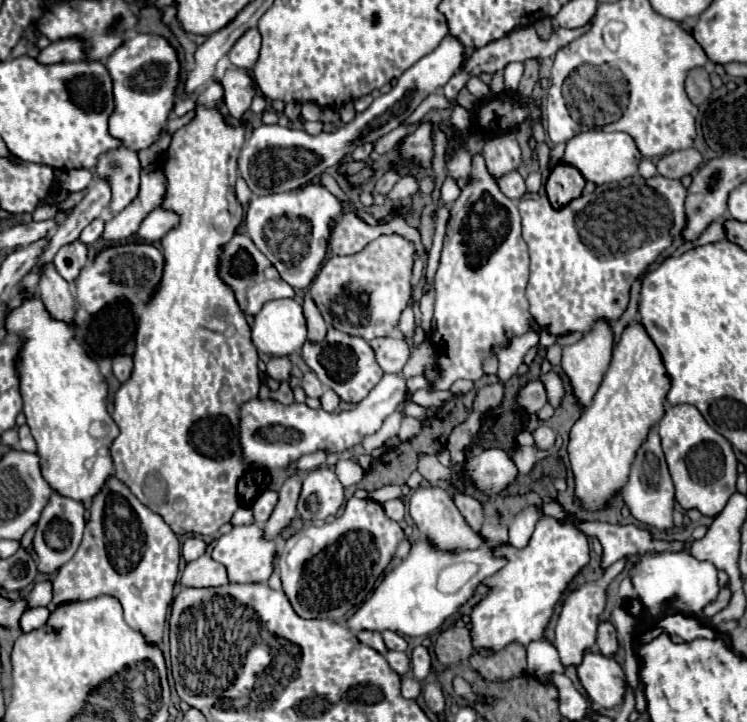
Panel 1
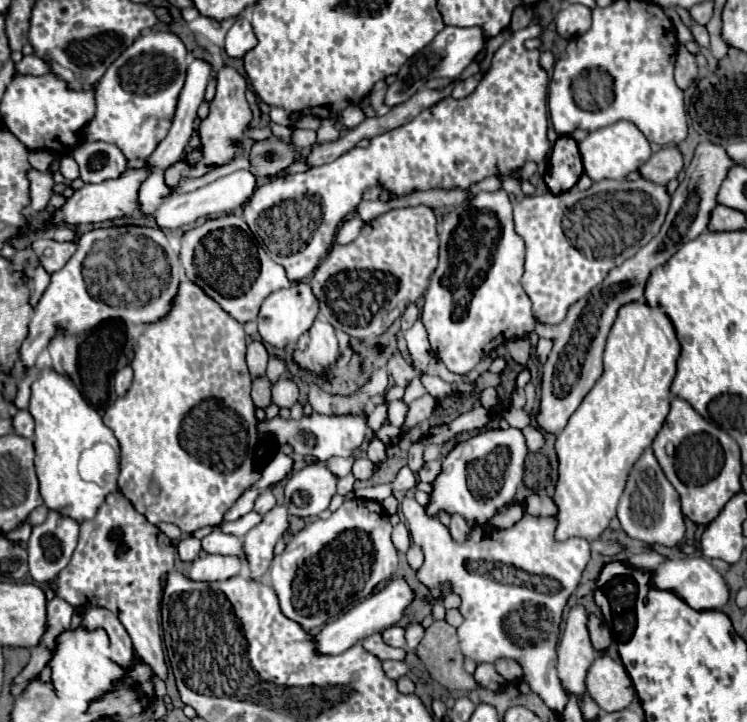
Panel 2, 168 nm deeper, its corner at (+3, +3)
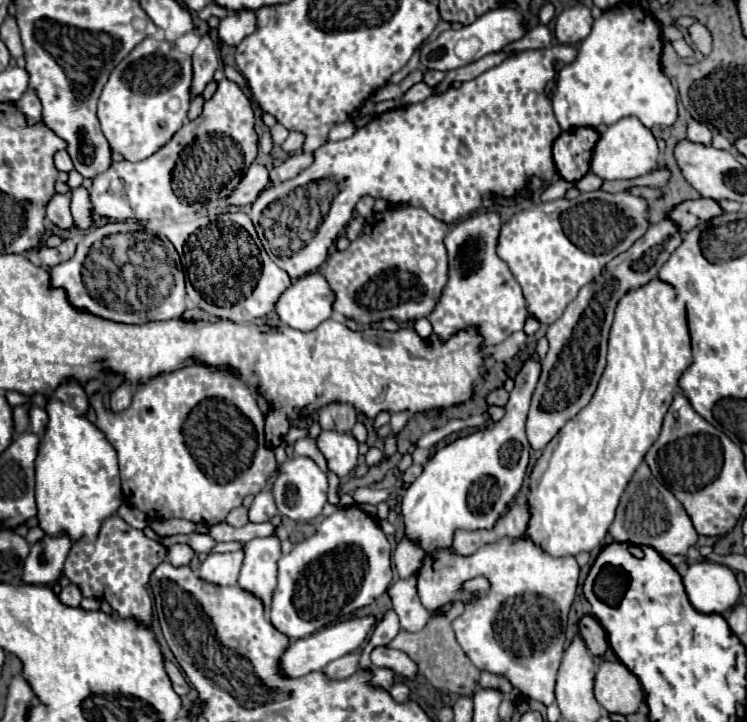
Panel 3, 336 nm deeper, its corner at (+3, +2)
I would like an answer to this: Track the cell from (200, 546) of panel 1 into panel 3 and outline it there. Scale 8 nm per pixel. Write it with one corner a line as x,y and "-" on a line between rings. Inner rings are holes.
174,544
168,548
168,562
172,566
186,566
194,558
194,550
188,544

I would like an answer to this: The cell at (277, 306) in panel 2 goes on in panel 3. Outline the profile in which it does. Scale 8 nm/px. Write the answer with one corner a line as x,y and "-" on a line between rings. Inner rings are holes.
314,272
302,276
288,290
284,290
274,310
282,326
308,332
330,318
332,300
334,296
330,294
326,280
322,278
322,274

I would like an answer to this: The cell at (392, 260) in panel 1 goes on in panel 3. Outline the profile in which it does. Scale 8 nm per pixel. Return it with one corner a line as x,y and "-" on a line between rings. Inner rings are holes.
396,206
366,220
360,238
346,250
334,250
322,266
334,302
332,310
360,326
372,326
386,318
412,322
428,316
446,284
444,234
448,226
424,208

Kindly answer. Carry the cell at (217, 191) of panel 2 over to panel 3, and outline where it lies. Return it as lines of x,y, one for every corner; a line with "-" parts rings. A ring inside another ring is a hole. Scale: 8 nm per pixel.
252,164
244,178
238,182
238,186
226,196
226,202
230,206
246,206
252,204
258,194
266,188
268,184
268,170
260,164

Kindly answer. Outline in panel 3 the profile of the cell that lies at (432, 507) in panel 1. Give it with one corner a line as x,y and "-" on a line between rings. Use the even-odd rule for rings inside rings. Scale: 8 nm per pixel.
516,536
516,538
500,538
492,544
486,544
478,548
470,556
460,556
452,552
450,548
428,552
422,560
422,566
418,570
418,594
426,610
440,608
444,604
450,604
452,600
464,604
464,612
452,622
454,634
470,662
478,670
488,670
492,674
504,674
514,688
518,688
524,696
534,698
546,706
554,704
554,686
556,686
556,674
564,652
566,642
566,618
578,588
578,576
580,566
574,556
562,556
554,558
546,554
538,544
534,544
528,536
-
472,578
486,578
490,582
490,590
484,596
478,596
474,592
468,592
462,584

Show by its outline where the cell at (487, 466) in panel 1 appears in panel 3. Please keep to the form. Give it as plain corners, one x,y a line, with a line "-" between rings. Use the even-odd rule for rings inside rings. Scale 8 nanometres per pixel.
532,356
516,376
516,384
514,384
514,388
510,392
510,400
506,404
506,416
500,422
488,424
484,430
478,430
466,438
458,438
456,442
440,448
424,464
424,472
402,494
400,506
402,506
402,516
406,522
406,536
410,540
418,540
424,552
432,552
438,548
450,548
454,530
458,530
458,528
462,528
462,530
492,530
496,526
496,520
508,508
510,500
522,488
526,468
528,468
528,452
530,452
524,424
528,418
530,396
536,388
538,374
540,374
540,362
536,360
536,356

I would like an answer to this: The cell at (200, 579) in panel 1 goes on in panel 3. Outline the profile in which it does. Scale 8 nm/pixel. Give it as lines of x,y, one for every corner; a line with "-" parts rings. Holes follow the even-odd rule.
242,550
218,554
212,552
200,566
200,576
208,582
220,586
232,586
238,582
238,572
242,566

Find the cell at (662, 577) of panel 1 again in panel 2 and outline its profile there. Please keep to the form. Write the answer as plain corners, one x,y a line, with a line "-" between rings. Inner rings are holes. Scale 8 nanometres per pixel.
684,557
684,559
670,559
660,569
652,573
652,583
658,589
674,591
678,597
682,597
692,609
706,611
706,609
722,609
728,603
730,591
722,577
722,573
708,563
704,557

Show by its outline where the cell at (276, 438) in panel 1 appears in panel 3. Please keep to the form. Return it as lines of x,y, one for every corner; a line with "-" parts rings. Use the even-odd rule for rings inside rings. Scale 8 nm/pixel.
322,430
316,438
316,446
324,454
328,468
340,478
346,478
354,470
358,460
358,442
352,434

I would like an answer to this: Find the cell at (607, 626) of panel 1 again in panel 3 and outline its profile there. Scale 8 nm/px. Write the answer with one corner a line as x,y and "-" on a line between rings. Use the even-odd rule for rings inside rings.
584,616
580,620
580,636
594,656
602,656
608,650
608,640
602,624
594,616

